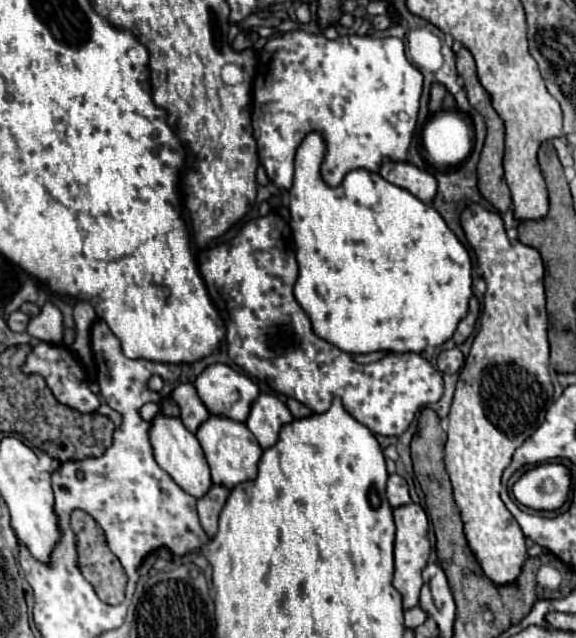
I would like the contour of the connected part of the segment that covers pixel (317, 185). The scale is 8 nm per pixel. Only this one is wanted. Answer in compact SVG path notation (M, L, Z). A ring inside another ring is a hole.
M319 132L309 134L295 156L295 180L293 186L289 190L289 210L291 210L291 232L297 244L297 262L299 262L299 278L295 282L293 294L297 298L297 302L301 304L301 308L307 312L307 316L311 318L311 326L313 332L327 340L329 344L337 346L339 350L347 352L347 354L369 354L369 352L395 352L395 354L405 354L405 352L417 352L421 354L427 346L441 346L443 342L447 342L457 324L465 318L467 310L469 310L469 298L471 298L471 258L465 250L465 246L457 240L457 236L447 228L445 220L441 218L441 214L431 208L429 204L417 200L413 194L409 194L407 190L383 180L379 174L375 172L367 172L367 170L353 170L349 172L343 182L337 188L331 188L325 184L325 180L321 178L319 166L323 162L323 154L325 154L325 142L321 138Z

